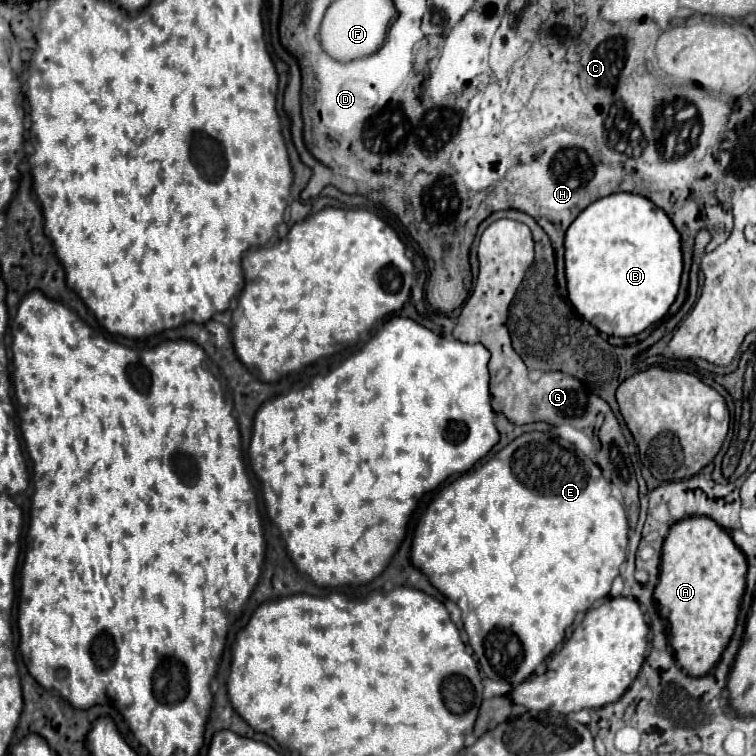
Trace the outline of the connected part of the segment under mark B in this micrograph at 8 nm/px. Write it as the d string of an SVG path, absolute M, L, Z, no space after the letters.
M613 193L583 209L565 233L565 275L571 305L599 331L615 337L639 335L665 317L683 273L681 239L665 211L635 193Z

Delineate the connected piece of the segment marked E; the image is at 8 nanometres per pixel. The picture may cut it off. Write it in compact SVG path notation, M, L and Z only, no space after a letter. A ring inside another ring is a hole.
M533 431L533 433L523 433L521 437L517 437L515 441L511 441L505 449L501 449L497 455L493 455L489 461L485 461L483 465L475 467L473 471L457 477L455 481L451 481L449 485L445 485L427 505L427 509L423 511L415 535L413 535L413 545L411 545L411 563L413 567L417 567L423 575L427 575L427 579L431 581L433 587L437 587L447 599L451 599L453 603L459 605L461 609L461 619L463 619L463 629L467 633L469 645L473 649L473 653L479 659L479 667L481 673L485 677L491 679L505 679L511 685L519 685L519 681L525 681L537 667L539 663L543 663L551 651L555 651L557 645L563 643L565 637L565 629L569 625L573 625L575 615L579 611L587 611L589 605L595 599L601 599L603 595L609 593L611 581L619 575L619 565L625 561L625 549L627 549L627 531L629 531L629 523L627 523L627 515L625 515L625 507L619 499L613 497L611 493L611 485L609 481L603 477L601 469L583 459L581 455L577 455L577 451L567 449L559 439L555 439L551 433L541 433L541 431ZM557 525L561 527L561 535L551 535L549 537L549 527Z

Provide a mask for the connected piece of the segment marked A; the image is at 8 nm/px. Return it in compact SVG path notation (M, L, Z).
M687 517L669 527L661 549L659 581L653 597L659 613L669 623L669 645L673 647L675 661L687 675L703 677L703 673L709 673L717 665L735 631L745 575L747 559L739 553L729 533L709 517Z

